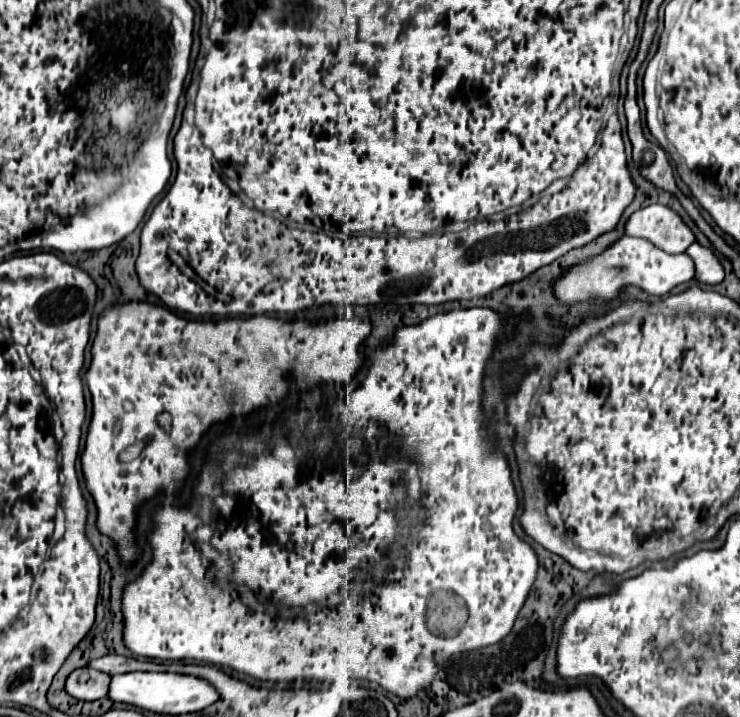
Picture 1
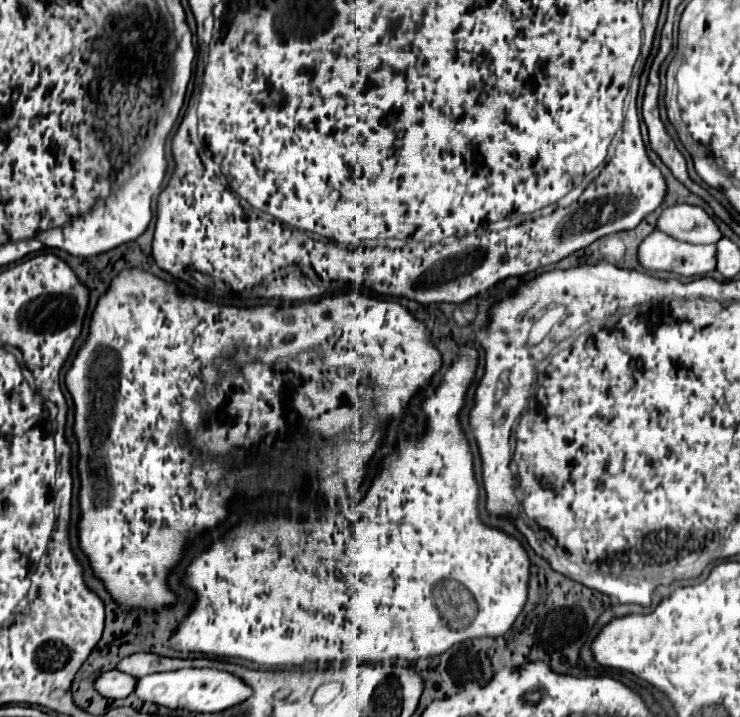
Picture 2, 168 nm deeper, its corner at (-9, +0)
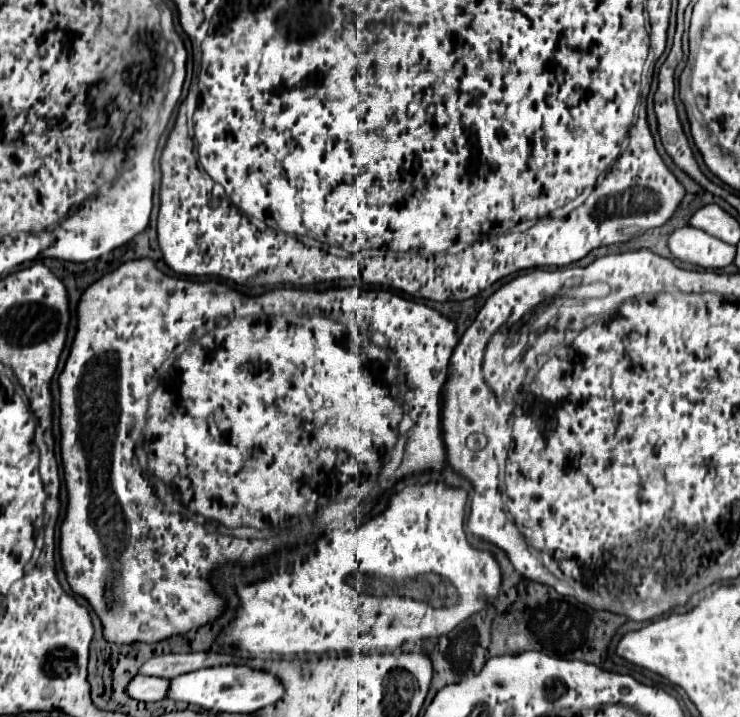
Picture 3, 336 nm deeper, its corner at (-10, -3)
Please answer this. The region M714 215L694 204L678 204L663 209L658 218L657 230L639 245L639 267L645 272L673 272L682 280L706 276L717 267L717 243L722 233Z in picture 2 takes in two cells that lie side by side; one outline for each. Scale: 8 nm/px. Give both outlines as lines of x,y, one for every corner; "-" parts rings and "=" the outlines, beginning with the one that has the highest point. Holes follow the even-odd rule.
695,203
678,204
663,209
658,218
657,230
686,243
717,244
723,235
714,218
714,215
707,213
=
655,230
639,245
639,267
649,273
671,271
682,280
706,276
710,271
716,271
717,244
686,243
663,231

